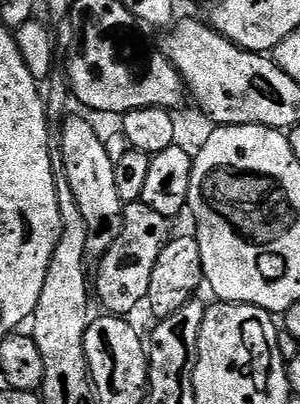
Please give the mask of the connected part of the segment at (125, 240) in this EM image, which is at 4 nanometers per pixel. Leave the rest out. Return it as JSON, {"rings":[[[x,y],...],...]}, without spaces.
{"rings":[[[129,204],[123,210],[123,229],[117,238],[117,242],[113,242],[113,246],[109,246],[109,250],[98,261],[96,270],[93,272],[93,292],[99,295],[99,300],[104,304],[106,311],[112,316],[130,317],[131,311],[140,303],[146,301],[149,294],[149,282],[153,278],[153,266],[157,266],[157,258],[161,258],[161,250],[165,250],[165,246],[173,239],[173,231],[171,232],[172,221],[168,217],[157,214],[157,210],[149,210],[149,206],[144,204]]]}

